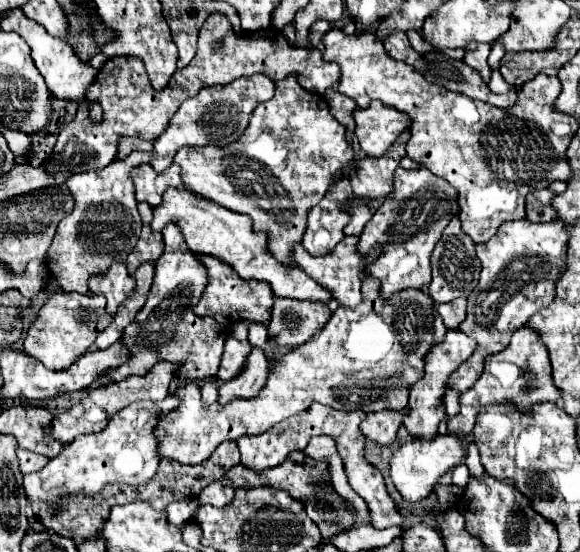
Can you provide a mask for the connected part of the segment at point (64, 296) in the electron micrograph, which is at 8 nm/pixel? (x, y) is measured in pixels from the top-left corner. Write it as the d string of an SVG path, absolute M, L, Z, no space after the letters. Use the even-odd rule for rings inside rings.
M54 290L40 308L32 326L26 330L24 352L40 360L48 370L66 370L94 344L96 336L112 322L112 316L106 314L104 306L104 296Z

